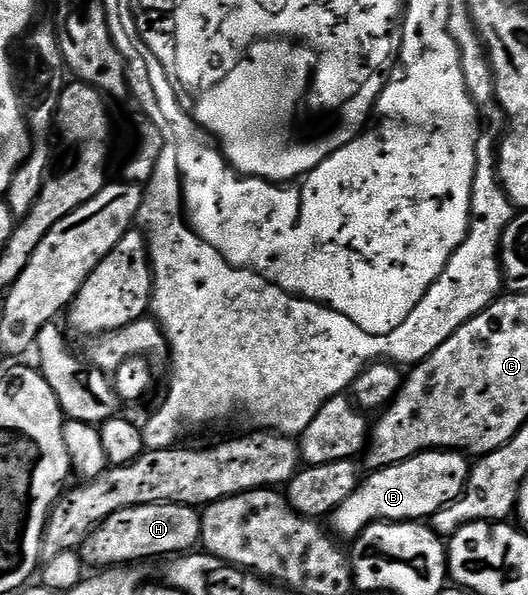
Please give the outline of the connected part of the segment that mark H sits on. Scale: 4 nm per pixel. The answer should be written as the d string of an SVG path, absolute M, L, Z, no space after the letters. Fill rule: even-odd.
M142 504L116 512L84 541L78 553L85 563L92 568L111 568L140 564L147 558L179 556L195 551L200 546L201 511L186 504ZM168 554L168 555L167 555Z

